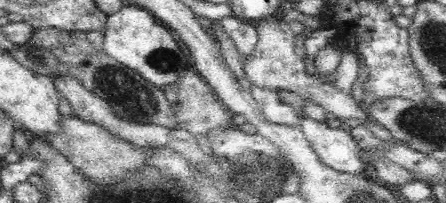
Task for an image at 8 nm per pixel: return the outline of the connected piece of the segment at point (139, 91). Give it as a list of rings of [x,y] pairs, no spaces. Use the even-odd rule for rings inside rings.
[[[57,28],[41,29],[41,31],[33,32],[32,44],[49,49],[55,55],[55,58],[65,65],[65,70],[69,74],[77,77],[91,93],[107,100],[121,118],[141,123],[159,124],[167,128],[179,128],[177,115],[169,106],[163,89],[143,79],[134,69],[127,68],[125,65],[117,63],[111,57],[108,57],[104,53],[104,41],[101,34],[97,32],[59,33]]]

